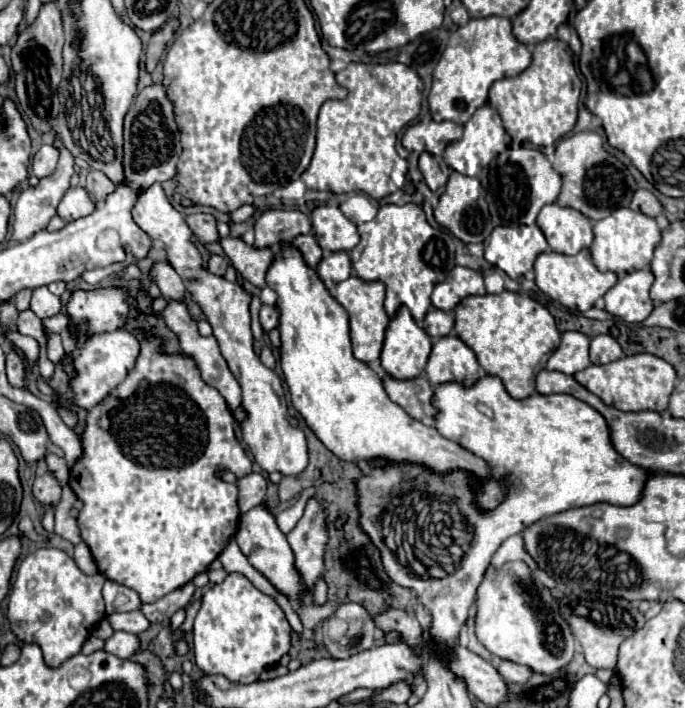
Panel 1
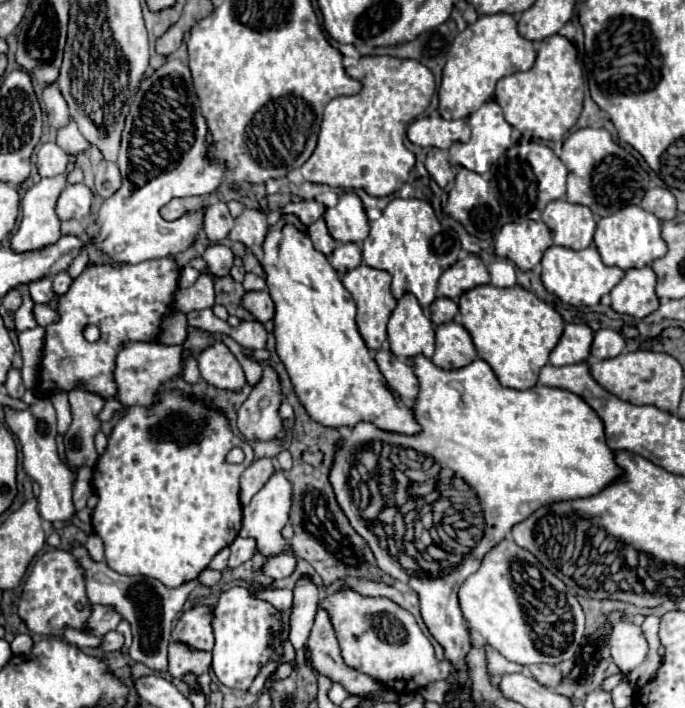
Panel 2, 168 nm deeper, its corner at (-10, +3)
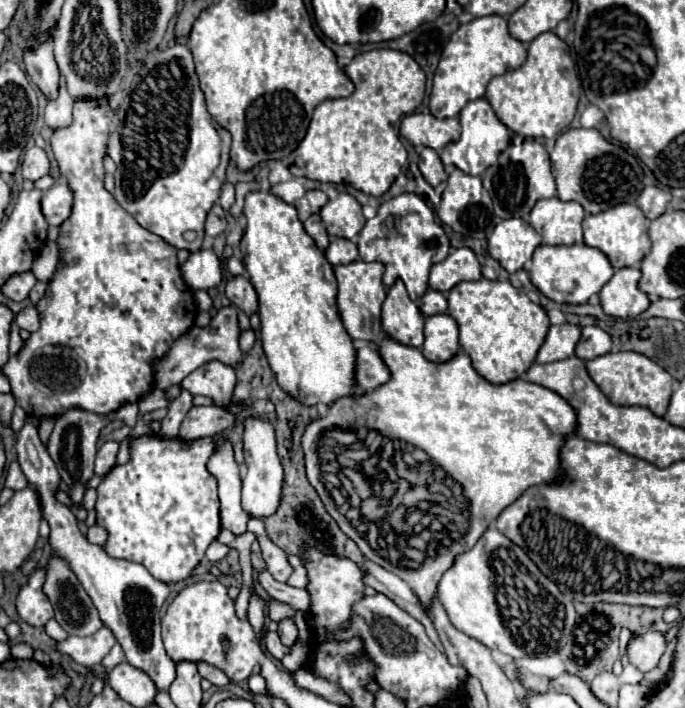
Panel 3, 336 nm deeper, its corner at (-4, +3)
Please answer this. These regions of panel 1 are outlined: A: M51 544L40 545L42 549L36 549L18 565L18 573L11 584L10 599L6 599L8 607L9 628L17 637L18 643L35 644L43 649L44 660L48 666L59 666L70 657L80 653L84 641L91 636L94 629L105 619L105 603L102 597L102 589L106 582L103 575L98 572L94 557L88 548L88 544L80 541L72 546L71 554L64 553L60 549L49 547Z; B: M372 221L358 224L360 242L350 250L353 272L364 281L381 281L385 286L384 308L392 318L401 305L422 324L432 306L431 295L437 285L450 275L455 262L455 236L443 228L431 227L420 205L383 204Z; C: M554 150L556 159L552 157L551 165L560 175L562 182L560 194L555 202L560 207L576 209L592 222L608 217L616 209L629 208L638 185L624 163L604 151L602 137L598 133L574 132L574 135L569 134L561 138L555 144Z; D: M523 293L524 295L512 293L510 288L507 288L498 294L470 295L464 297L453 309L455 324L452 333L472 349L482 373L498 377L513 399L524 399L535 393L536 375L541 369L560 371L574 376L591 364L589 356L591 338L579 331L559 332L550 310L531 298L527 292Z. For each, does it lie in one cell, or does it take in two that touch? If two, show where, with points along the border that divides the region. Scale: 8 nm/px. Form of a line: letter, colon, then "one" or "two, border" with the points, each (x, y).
A: two, border (71, 554), (75, 563), (86, 574), (98, 572)
B: one
C: one
D: two, border (561, 332), (559, 343), (547, 359), (545, 368)

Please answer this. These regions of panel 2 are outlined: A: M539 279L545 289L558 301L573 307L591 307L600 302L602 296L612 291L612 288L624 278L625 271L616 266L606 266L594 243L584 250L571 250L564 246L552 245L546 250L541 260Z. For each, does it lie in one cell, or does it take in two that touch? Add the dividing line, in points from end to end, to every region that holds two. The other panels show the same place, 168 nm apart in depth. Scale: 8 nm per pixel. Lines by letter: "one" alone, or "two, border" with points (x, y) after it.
A: one

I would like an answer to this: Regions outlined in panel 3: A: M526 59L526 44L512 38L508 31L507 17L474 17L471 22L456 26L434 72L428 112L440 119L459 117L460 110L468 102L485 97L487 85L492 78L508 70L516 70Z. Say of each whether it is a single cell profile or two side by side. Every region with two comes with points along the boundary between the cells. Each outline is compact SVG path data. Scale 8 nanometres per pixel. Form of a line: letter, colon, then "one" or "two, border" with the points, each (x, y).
A: one

